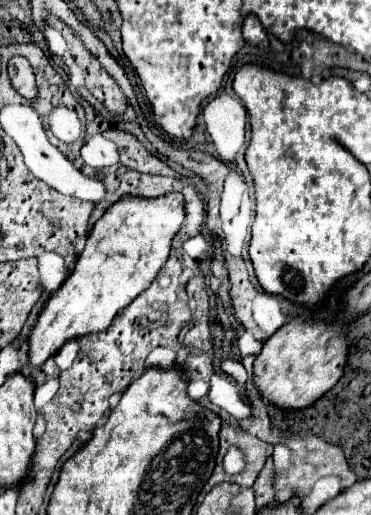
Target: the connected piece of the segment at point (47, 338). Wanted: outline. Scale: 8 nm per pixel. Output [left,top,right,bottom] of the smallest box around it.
[29,193,185,365]

